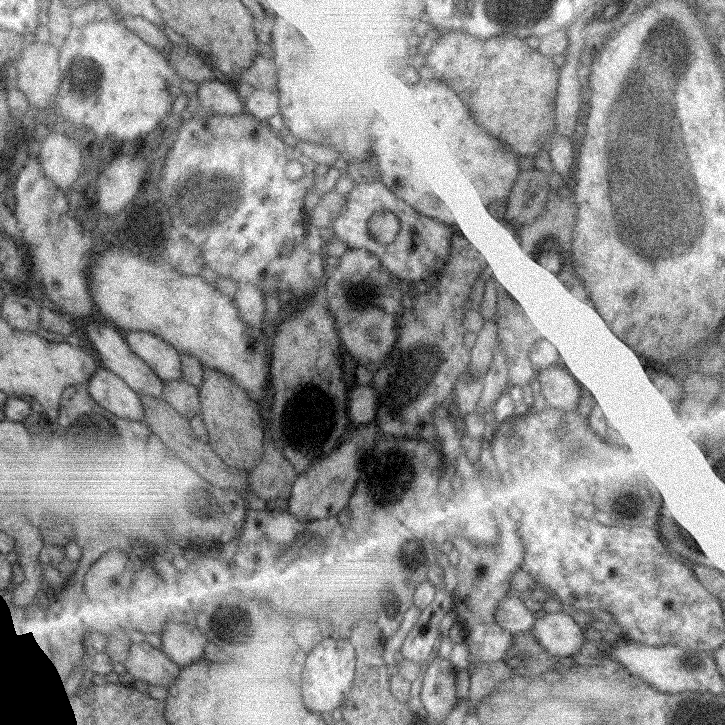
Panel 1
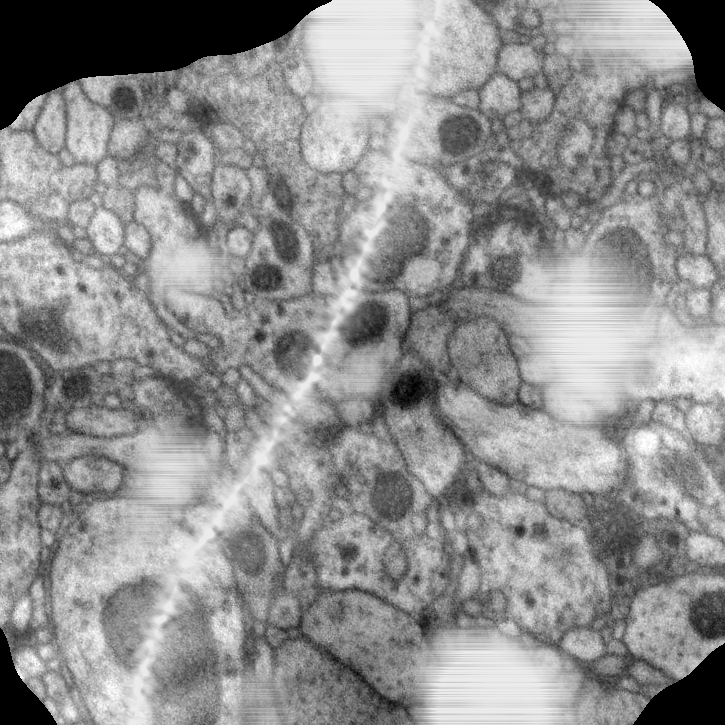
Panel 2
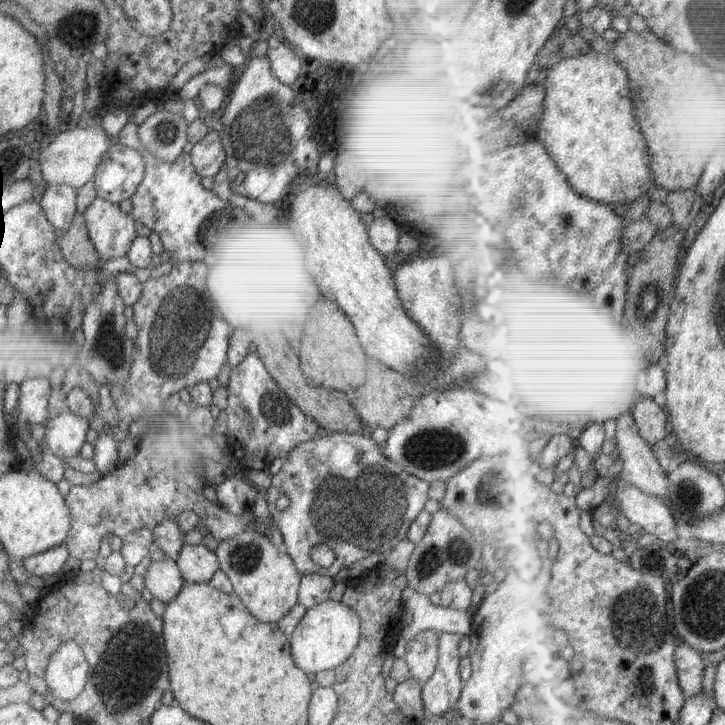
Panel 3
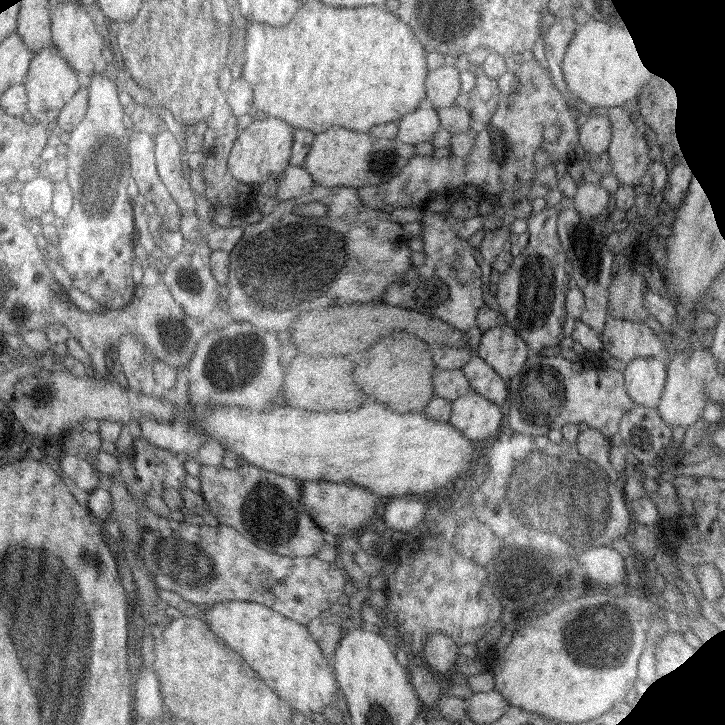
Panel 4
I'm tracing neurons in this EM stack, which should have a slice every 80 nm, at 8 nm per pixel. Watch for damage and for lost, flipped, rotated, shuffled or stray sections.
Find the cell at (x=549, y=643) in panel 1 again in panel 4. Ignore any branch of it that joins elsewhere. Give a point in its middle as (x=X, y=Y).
(x=37, y=192)

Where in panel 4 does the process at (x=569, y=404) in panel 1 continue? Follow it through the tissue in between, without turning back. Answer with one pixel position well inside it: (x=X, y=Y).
(x=85, y=475)

